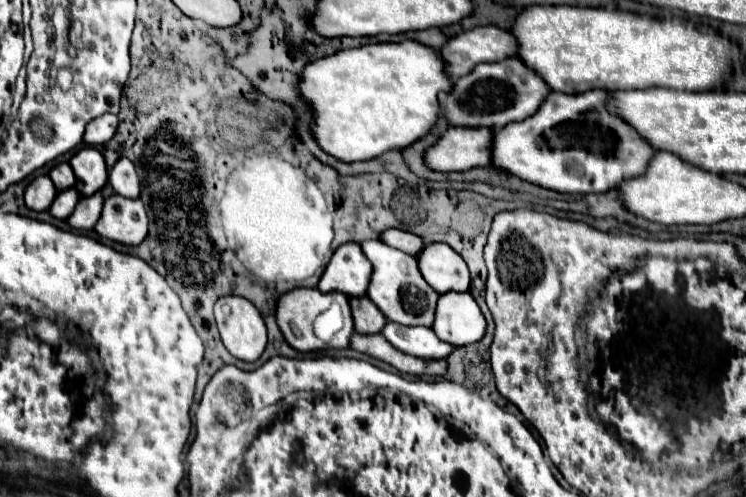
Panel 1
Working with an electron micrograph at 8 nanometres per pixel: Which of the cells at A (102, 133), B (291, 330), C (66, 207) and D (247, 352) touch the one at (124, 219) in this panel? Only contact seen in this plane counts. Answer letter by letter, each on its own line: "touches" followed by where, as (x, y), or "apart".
A: apart
B: apart
C: apart
D: apart

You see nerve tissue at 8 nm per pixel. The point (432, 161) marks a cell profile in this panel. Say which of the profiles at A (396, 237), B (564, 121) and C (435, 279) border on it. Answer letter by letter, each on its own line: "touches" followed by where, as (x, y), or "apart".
A: apart
B: touches (490, 147)
C: apart

